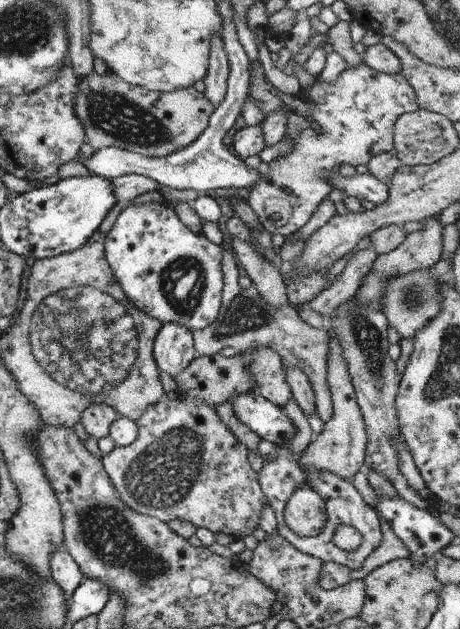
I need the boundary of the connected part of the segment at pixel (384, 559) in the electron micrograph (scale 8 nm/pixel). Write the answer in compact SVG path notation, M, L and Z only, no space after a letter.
M376 514L380 529L382 532L382 539L376 549L373 549L368 556L368 563L366 568L372 570L373 568L380 567L381 564L388 563L389 560L409 558L409 552L407 548L401 544L401 540L393 534L391 526L379 518L379 514Z

